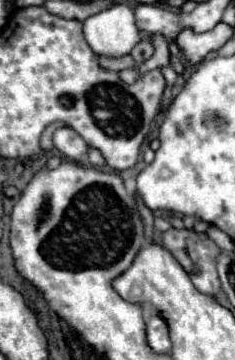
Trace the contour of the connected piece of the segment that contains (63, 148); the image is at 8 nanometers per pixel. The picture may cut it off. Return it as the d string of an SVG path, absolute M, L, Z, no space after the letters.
M57 128L53 134L53 144L55 148L73 160L75 164L87 164L87 144L85 140L71 128Z

